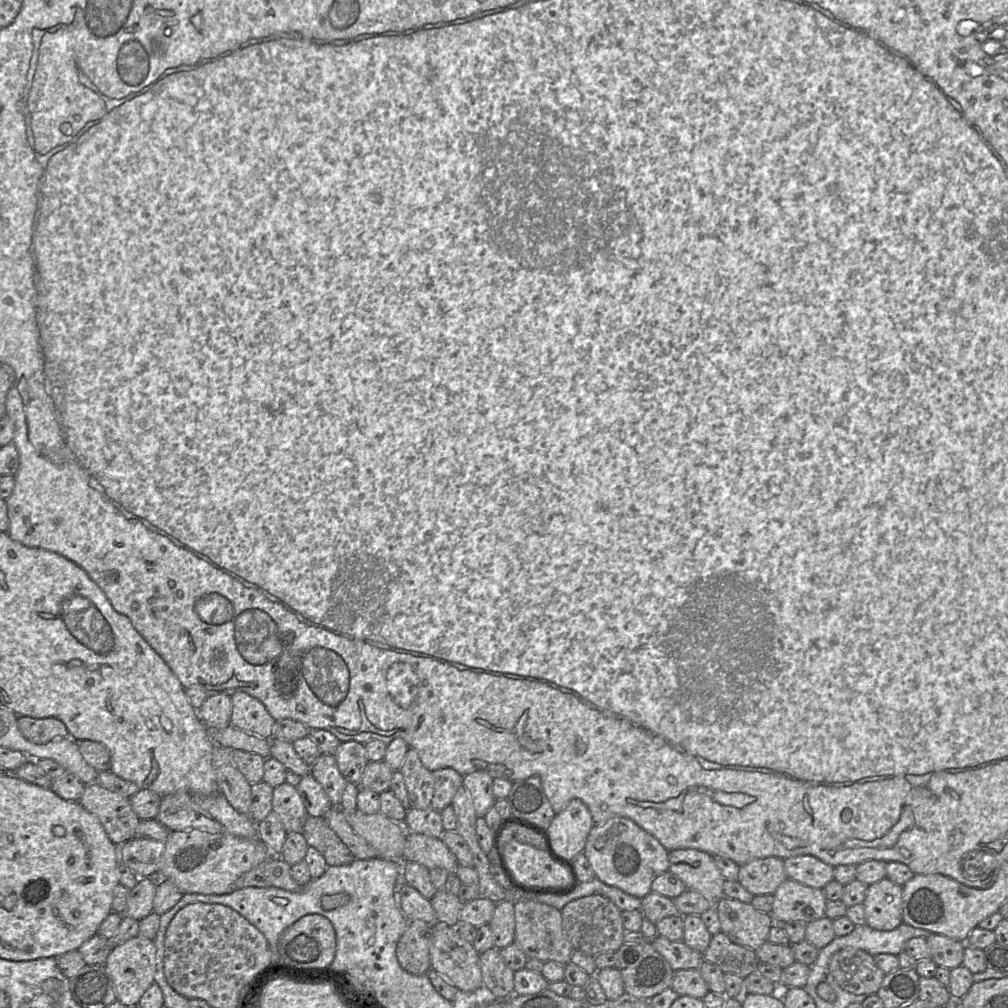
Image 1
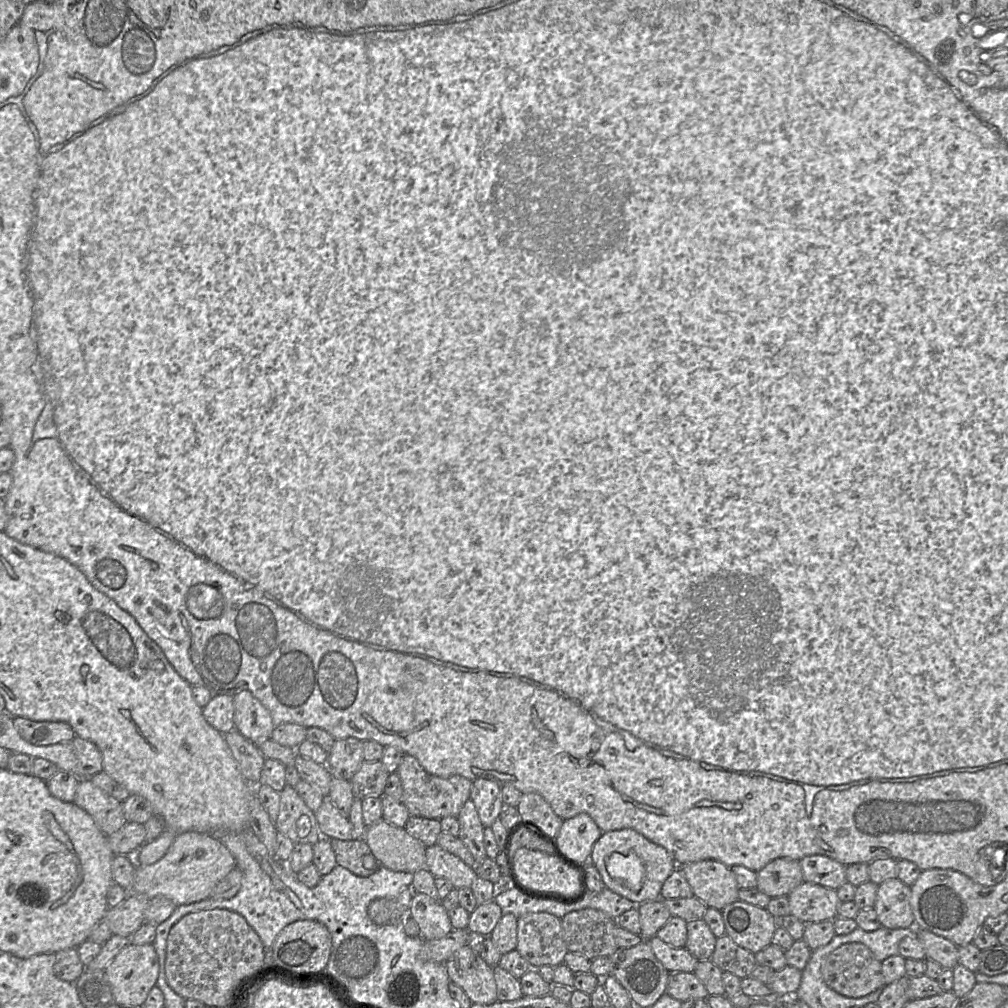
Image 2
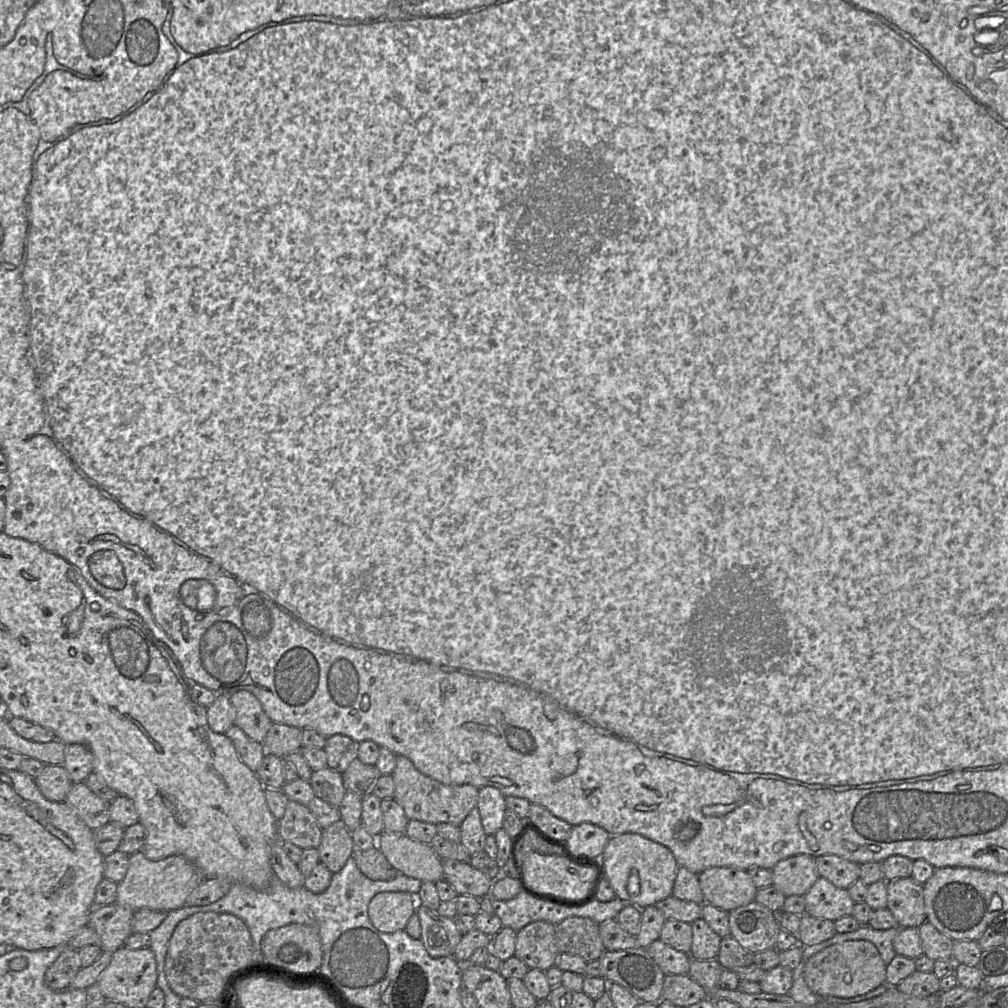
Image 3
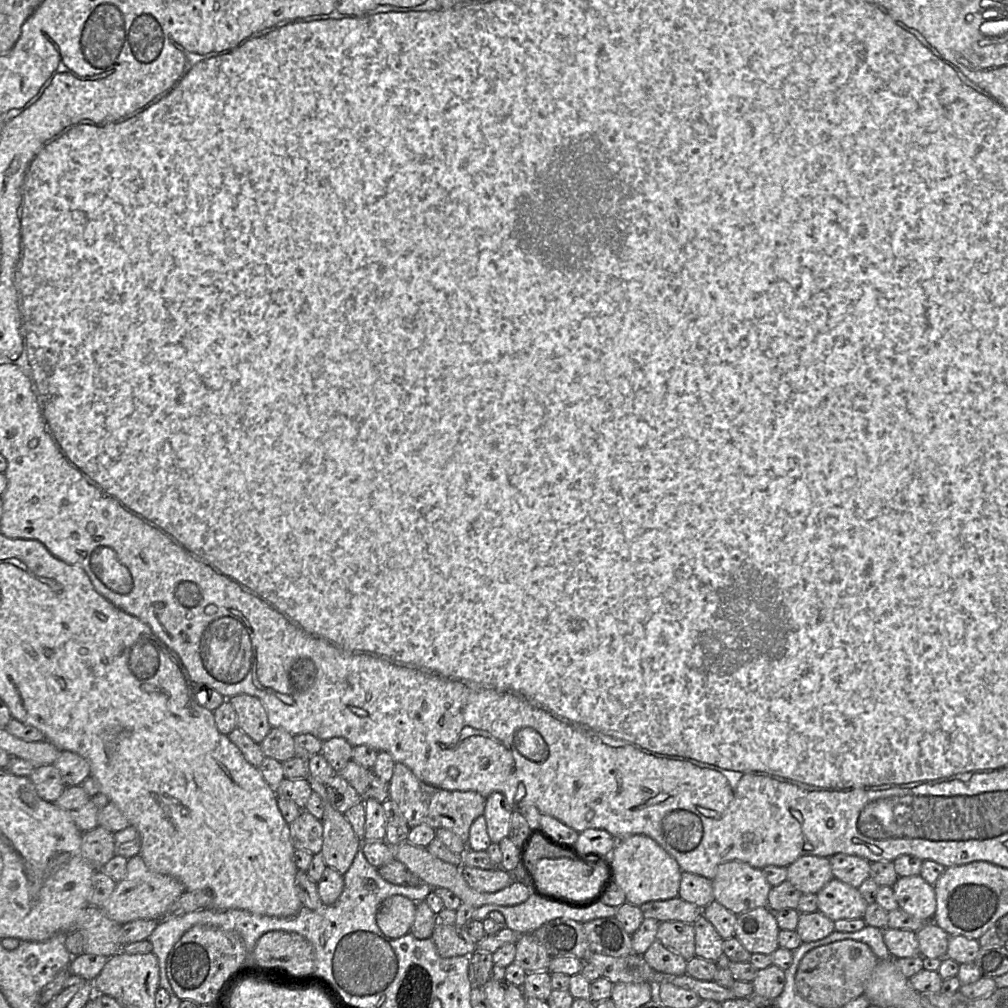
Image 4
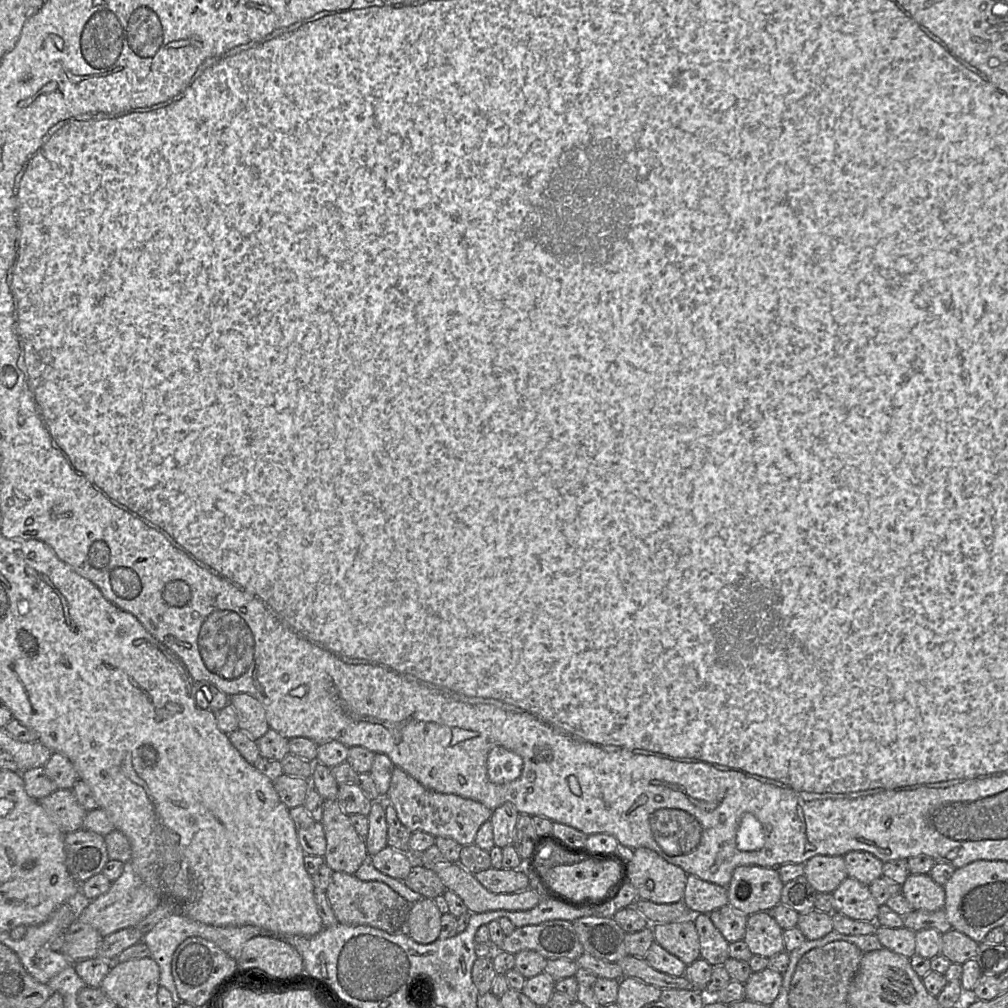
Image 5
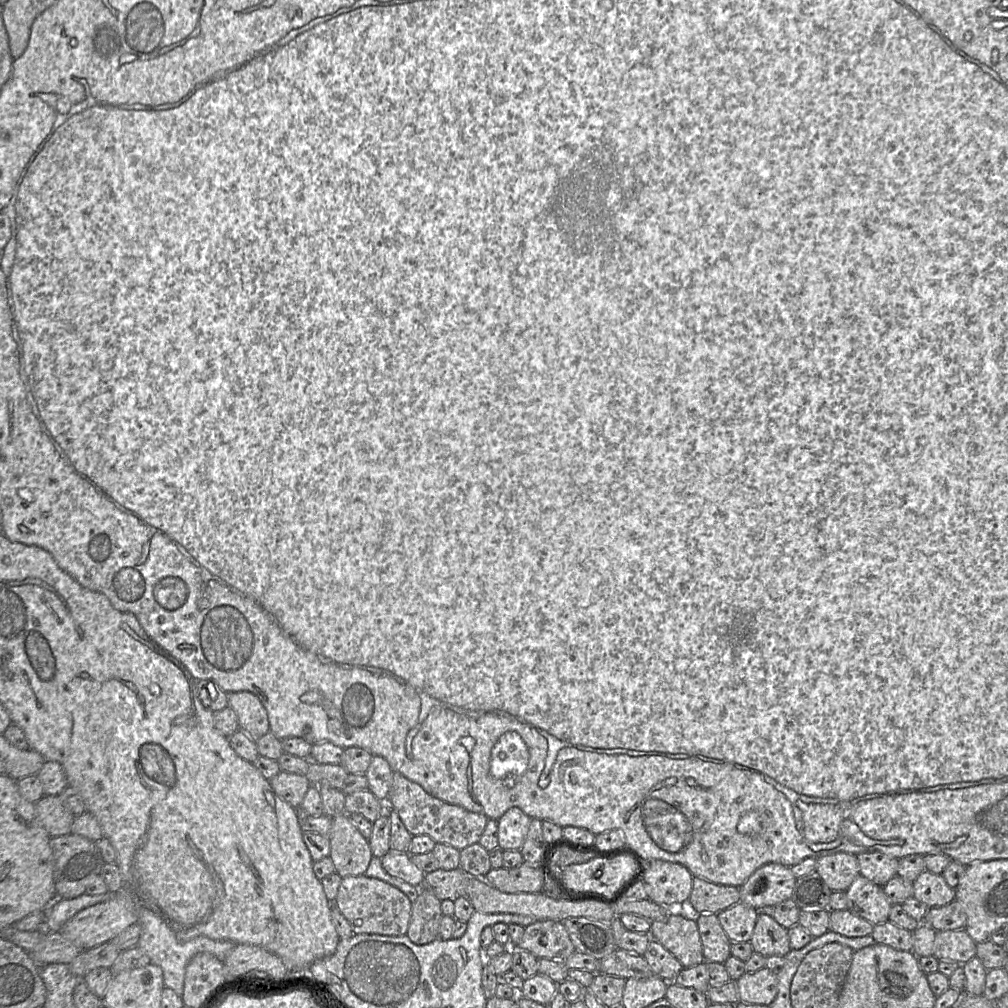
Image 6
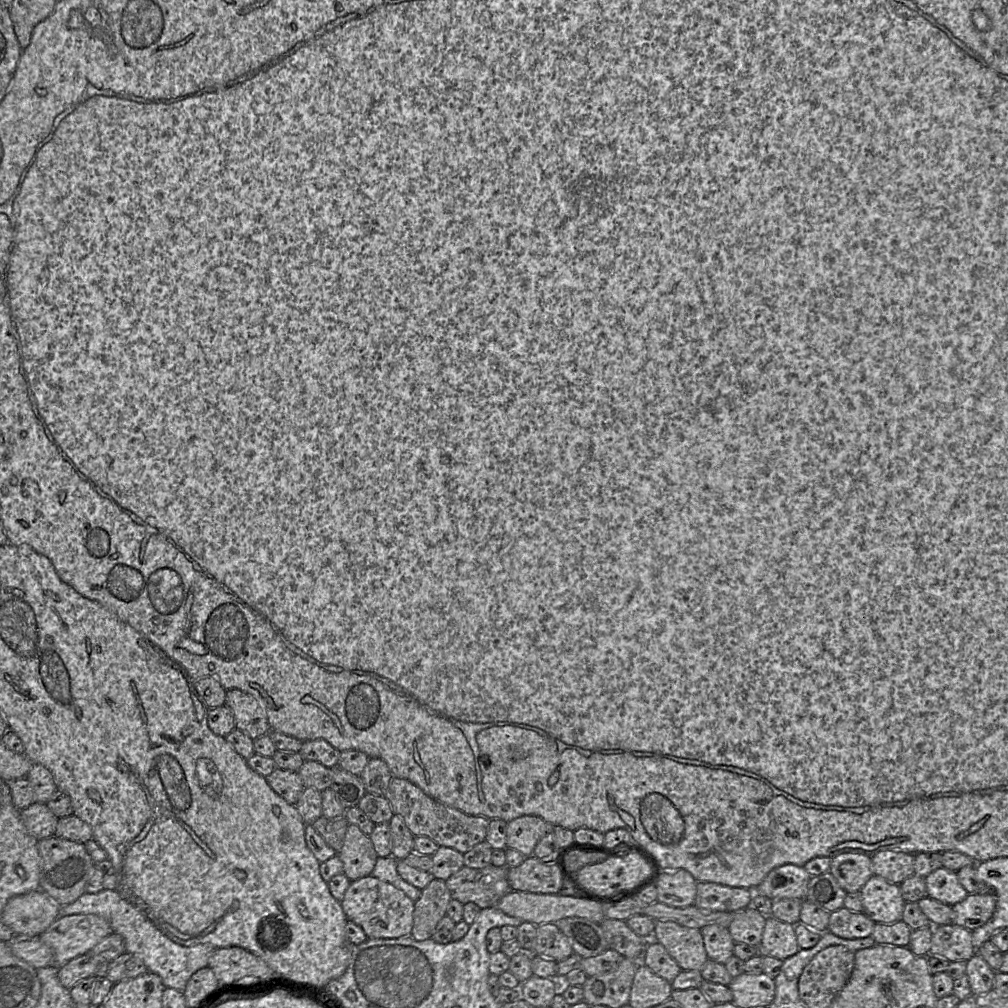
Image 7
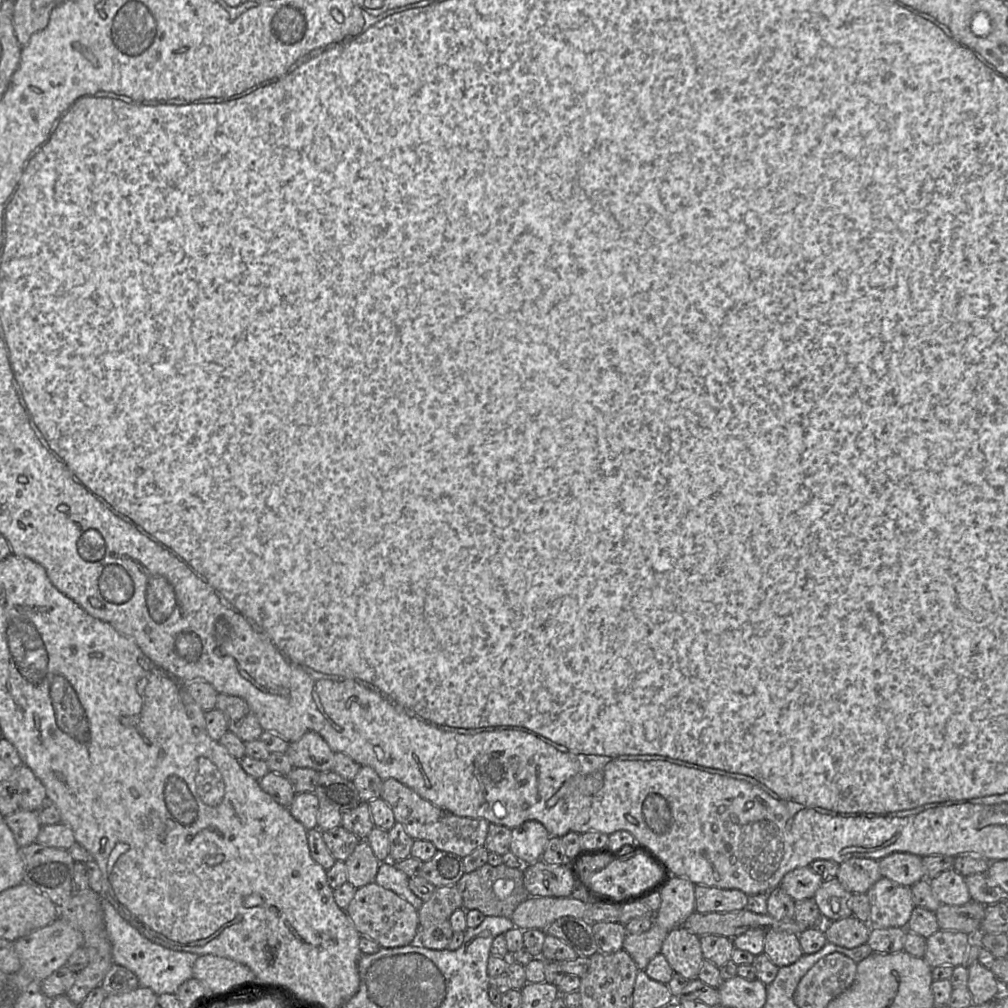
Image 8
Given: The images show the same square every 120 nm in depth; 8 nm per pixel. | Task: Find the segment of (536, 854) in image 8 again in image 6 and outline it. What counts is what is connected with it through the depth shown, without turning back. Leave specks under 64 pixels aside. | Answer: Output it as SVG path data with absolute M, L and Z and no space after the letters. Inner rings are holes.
M513 807L497 820L501 850L520 850L528 833L531 818L520 808Z

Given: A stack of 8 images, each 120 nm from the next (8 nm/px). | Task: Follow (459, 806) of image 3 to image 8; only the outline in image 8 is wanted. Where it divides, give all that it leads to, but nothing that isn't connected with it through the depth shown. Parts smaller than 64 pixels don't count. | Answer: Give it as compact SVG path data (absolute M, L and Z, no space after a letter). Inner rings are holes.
M393 778L383 781L381 798L393 810L396 822L402 824L406 833L414 840L430 841L437 850L449 852L461 858L485 846L490 824L485 819L457 816L440 809Z

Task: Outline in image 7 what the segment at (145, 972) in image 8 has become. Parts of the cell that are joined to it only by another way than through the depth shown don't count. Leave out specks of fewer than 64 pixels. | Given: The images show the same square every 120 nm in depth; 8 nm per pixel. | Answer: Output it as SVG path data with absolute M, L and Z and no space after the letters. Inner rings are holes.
M105 890L96 893L84 893L76 901L59 908L59 916L75 914L95 914L106 919L113 933L123 937L126 952L142 959L148 972L157 974L165 988L173 988L181 993L191 976L201 968L208 966L208 961L217 949L211 944L198 944L183 947L167 938L133 903L124 899L117 890Z

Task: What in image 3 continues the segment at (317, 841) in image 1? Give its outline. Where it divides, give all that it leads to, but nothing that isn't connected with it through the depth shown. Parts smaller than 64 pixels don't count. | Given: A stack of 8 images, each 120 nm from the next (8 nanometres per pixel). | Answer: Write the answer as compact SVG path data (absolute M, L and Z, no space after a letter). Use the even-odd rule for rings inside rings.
M377 846L366 850L354 848L352 857L362 874L373 881L392 880L399 874Z

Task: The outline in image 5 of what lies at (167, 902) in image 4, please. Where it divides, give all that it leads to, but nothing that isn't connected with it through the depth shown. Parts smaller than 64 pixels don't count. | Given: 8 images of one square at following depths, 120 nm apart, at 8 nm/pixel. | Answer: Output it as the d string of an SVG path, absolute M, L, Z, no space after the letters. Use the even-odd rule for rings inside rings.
M125 863L123 873L112 882L108 892L92 900L78 919L94 927L102 937L122 929L136 927L160 905L156 891L134 873L129 863Z

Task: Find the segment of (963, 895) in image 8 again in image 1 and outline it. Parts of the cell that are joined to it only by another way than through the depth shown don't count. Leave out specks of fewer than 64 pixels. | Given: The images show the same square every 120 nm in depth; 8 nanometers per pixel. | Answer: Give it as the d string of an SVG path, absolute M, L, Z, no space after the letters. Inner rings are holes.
M888 878L868 886L863 901L866 924L877 930L893 930L903 923L903 886Z

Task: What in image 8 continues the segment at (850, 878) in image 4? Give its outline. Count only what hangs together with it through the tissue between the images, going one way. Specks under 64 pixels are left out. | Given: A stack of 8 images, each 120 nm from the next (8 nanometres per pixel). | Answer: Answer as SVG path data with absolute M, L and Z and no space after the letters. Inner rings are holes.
M895 852L878 861L882 877L902 885L911 887L924 879L922 858L915 854Z

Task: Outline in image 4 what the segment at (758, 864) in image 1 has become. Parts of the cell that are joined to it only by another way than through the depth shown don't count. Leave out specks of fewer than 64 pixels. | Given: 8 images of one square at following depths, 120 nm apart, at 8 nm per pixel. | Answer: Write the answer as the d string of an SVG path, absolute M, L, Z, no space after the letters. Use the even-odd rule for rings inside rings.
M806 855L787 867L786 880L802 894L817 894L833 878L827 857Z

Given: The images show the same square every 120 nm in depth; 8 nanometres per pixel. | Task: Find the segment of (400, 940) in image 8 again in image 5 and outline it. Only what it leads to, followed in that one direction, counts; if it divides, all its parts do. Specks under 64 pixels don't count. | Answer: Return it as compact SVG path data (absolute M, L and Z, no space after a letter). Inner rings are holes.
M334 871L326 896L341 924L371 926L388 933L405 931L411 904L383 882L361 881L354 874Z

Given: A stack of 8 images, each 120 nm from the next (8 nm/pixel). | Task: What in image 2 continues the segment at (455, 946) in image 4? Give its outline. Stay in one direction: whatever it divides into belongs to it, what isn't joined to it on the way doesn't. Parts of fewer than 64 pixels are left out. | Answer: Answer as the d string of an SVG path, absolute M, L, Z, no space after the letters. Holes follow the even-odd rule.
M423 893L414 894L407 916L415 920L423 940L443 938L453 930L448 911L441 902Z

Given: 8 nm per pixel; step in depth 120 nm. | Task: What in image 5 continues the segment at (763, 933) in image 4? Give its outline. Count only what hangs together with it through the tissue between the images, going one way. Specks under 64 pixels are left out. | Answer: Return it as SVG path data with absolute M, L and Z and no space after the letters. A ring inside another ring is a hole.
M757 912L747 917L743 941L753 955L771 958L785 951L783 931L768 912Z

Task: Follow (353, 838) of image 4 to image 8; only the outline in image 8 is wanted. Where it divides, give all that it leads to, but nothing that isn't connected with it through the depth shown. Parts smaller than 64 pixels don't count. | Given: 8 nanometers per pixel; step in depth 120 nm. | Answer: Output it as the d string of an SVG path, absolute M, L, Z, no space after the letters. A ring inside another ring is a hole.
M360 840L352 854L345 861L347 881L355 888L375 882L380 861L366 840Z

